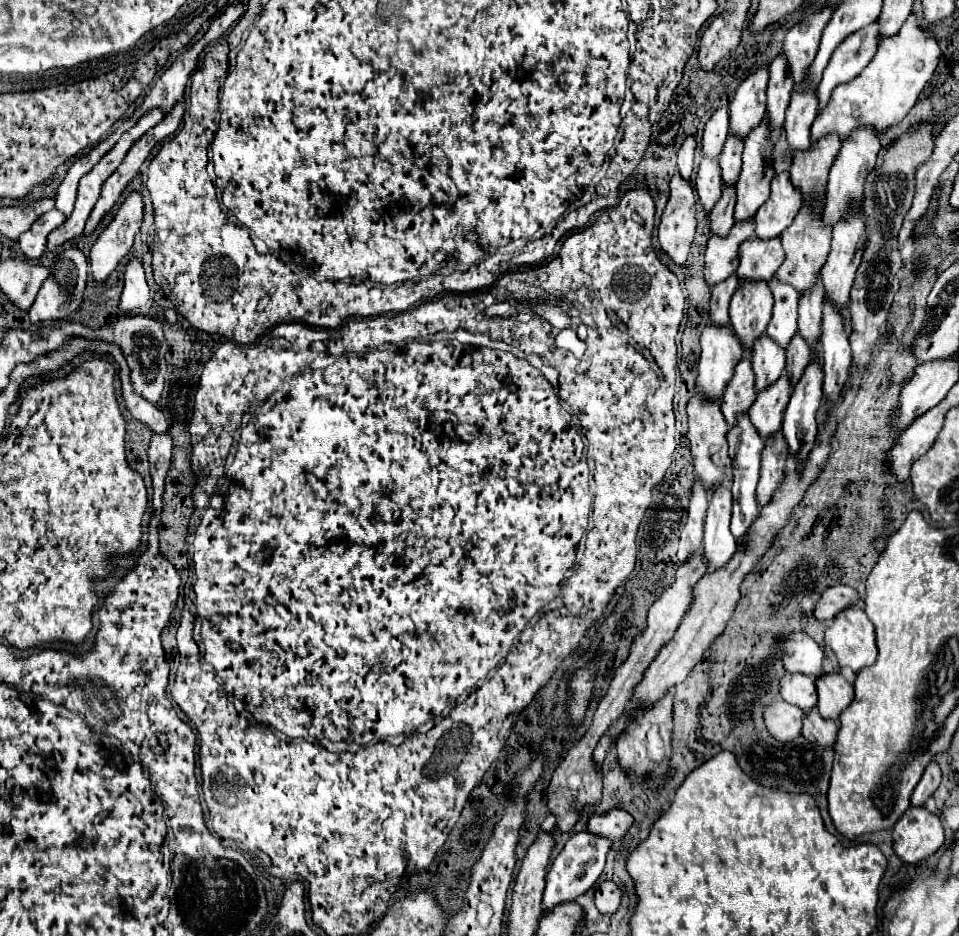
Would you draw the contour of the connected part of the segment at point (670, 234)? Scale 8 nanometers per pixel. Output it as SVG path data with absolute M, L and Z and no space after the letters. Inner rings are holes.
M676 173L670 181L670 199L662 213L662 221L658 227L658 241L662 251L670 255L670 259L678 265L686 263L690 243L694 239L696 229L696 197L690 181L682 179Z

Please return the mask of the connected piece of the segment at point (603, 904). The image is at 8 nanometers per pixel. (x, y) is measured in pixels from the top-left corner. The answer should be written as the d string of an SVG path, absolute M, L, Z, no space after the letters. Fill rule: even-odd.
M604 881L604 883L598 885L598 889L594 893L594 905L596 905L596 909L600 913L610 915L610 913L614 913L618 909L620 897L622 897L622 893L620 893L618 885L614 881Z

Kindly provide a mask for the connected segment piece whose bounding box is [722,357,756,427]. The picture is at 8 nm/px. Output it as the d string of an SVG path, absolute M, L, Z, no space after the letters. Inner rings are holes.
M742 357L742 361L734 367L734 377L730 379L730 385L726 385L726 393L722 397L722 413L730 427L736 423L736 413L748 411L754 399L754 371L750 359Z

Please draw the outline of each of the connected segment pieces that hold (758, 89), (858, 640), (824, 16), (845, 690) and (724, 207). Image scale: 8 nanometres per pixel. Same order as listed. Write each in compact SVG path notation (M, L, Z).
M762 65L752 69L736 87L734 99L730 103L730 131L742 139L762 121L766 109L766 81L768 65Z
M858 605L846 607L826 629L826 645L836 653L842 667L852 667L854 671L876 661L878 649L874 639L874 625Z
M824 7L822 11L808 15L804 21L788 29L784 39L784 53L788 57L790 73L796 83L802 81L804 71L814 61L820 45L820 35L832 17L832 11L834 11L832 7Z
M826 673L814 681L818 691L818 709L826 719L838 719L838 715L852 703L854 687L836 673Z
M724 185L722 197L716 201L714 209L710 211L710 225L712 233L726 235L734 225L734 205L736 205L736 187Z

